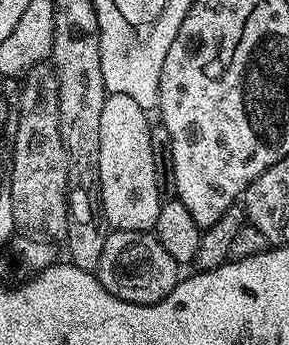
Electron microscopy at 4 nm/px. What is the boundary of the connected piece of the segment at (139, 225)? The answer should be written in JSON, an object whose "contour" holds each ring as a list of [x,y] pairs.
{"contour":[[[116,93],[115,95],[107,94],[104,101],[104,110],[100,112],[100,189],[102,190],[102,213],[106,216],[106,222],[115,231],[147,231],[153,232],[156,225],[157,215],[163,204],[163,200],[158,195],[158,185],[160,175],[159,168],[156,166],[155,157],[152,151],[152,145],[149,143],[150,129],[152,126],[151,120],[146,120],[148,113],[140,105],[136,105],[136,101],[132,101],[132,97],[124,97],[124,93]]]}

